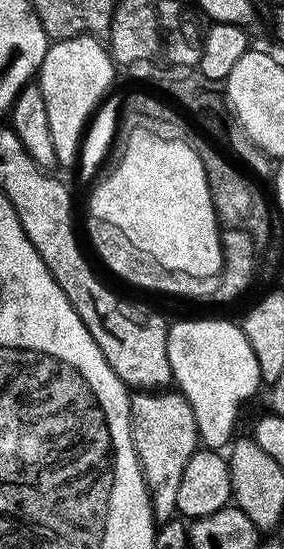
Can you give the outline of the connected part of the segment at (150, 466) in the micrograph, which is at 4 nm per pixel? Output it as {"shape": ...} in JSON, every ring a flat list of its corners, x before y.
{"shape":[[140,392,131,397,131,424,133,446,154,507,160,510,163,521,173,520,178,512,178,493,184,472,200,446,193,408,178,392]]}

